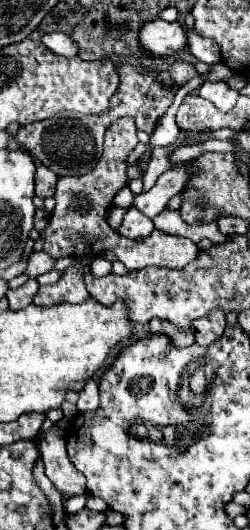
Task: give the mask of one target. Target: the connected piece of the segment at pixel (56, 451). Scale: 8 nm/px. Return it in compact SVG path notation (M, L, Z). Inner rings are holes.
M59 428L47 430L41 440L39 448L43 454L43 464L45 464L45 474L53 482L53 486L63 494L63 496L81 496L87 494L85 488L85 476L75 470L75 466L67 458L65 450L65 432Z

